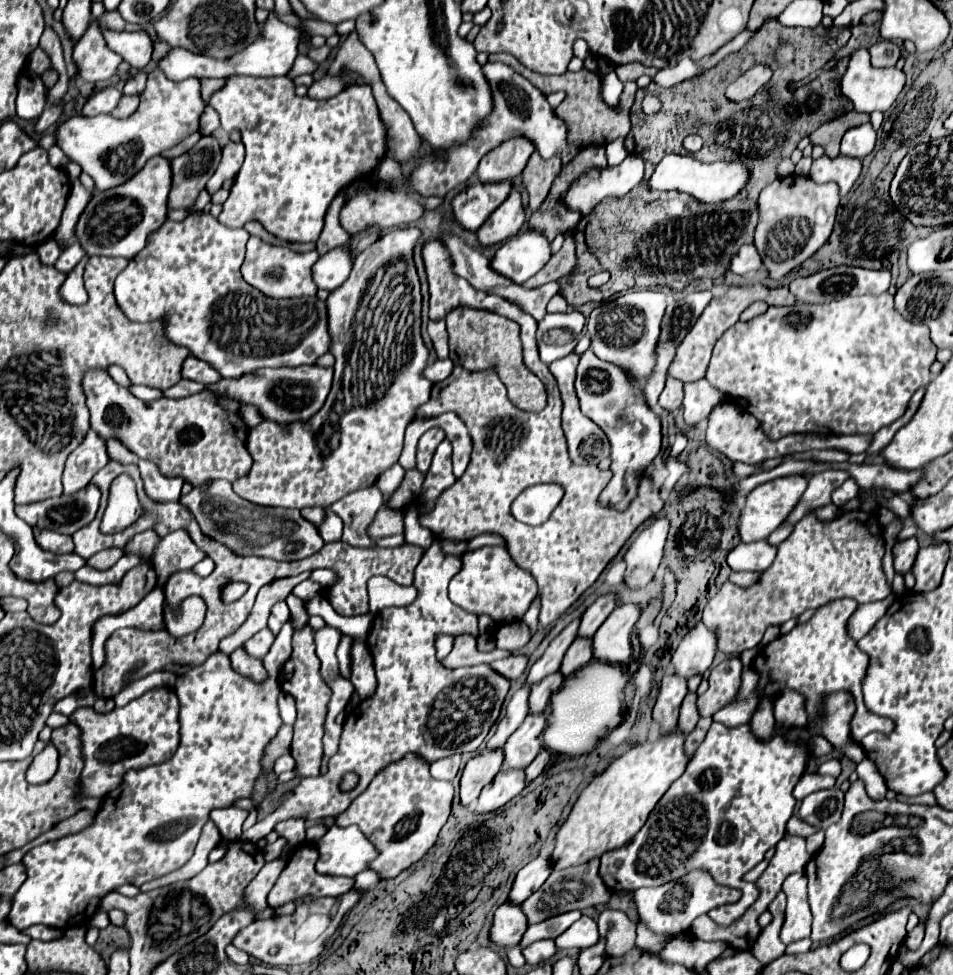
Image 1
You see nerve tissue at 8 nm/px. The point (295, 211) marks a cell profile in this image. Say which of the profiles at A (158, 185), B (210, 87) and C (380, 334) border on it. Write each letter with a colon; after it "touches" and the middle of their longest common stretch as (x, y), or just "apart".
A: apart
B: touches (217, 91)
C: apart

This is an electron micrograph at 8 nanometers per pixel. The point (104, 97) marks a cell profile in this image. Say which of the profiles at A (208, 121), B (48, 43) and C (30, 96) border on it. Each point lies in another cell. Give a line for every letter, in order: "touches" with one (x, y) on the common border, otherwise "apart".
A: apart
B: apart
C: apart

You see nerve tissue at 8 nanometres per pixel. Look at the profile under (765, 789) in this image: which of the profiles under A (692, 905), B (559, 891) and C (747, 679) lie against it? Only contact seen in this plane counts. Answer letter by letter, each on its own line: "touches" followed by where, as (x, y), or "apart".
A: touches (710, 875)
B: touches (602, 876)
C: touches (729, 725)

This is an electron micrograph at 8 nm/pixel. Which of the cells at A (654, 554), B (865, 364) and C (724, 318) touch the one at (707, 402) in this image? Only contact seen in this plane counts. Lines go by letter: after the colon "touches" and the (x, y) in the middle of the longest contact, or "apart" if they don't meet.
A: apart
B: touches (717, 388)
C: touches (693, 381)

